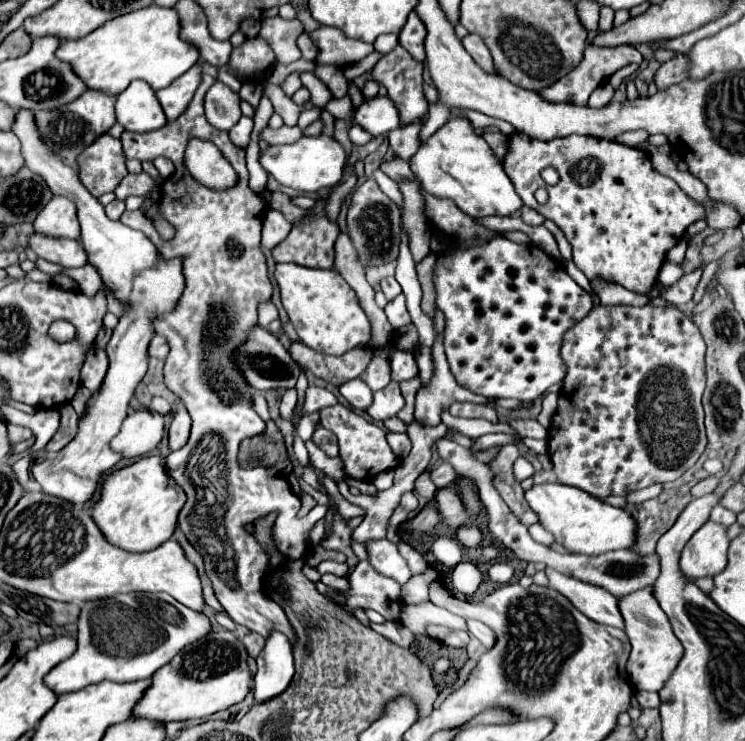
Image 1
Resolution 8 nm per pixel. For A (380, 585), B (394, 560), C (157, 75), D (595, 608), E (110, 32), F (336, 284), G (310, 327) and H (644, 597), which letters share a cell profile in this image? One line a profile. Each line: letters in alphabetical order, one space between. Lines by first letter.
A
B
C E
D
F G
H

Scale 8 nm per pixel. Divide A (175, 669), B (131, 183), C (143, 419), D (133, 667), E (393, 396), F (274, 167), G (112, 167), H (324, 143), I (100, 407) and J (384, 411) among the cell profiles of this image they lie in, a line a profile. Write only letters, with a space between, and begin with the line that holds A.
A
B
C
D
E J
F H
G
I

